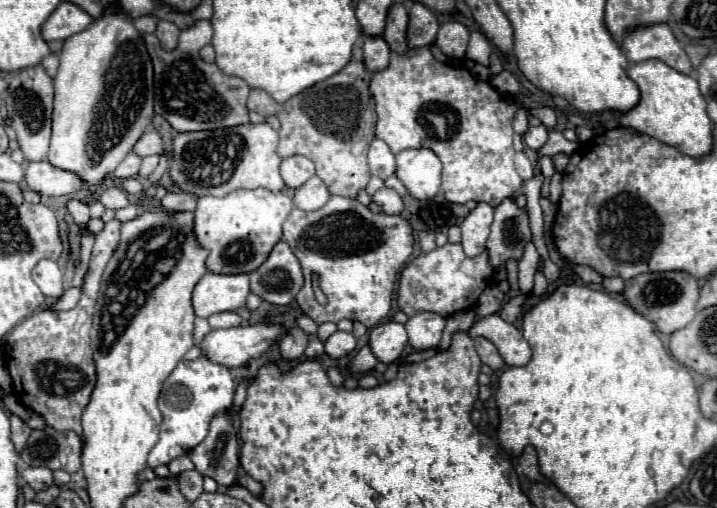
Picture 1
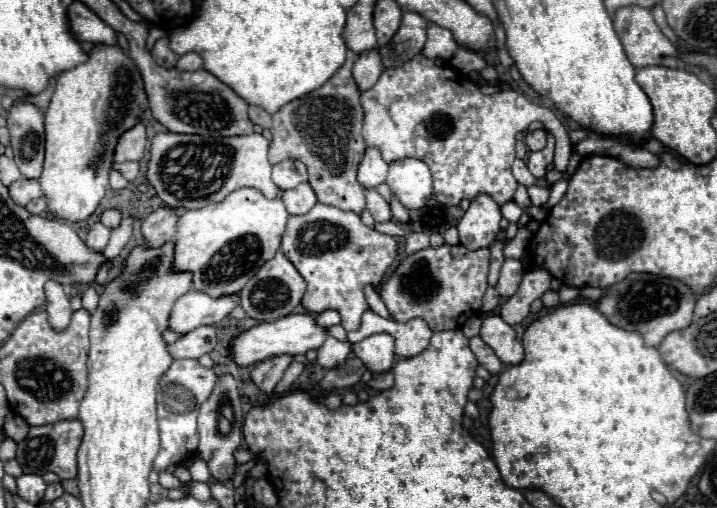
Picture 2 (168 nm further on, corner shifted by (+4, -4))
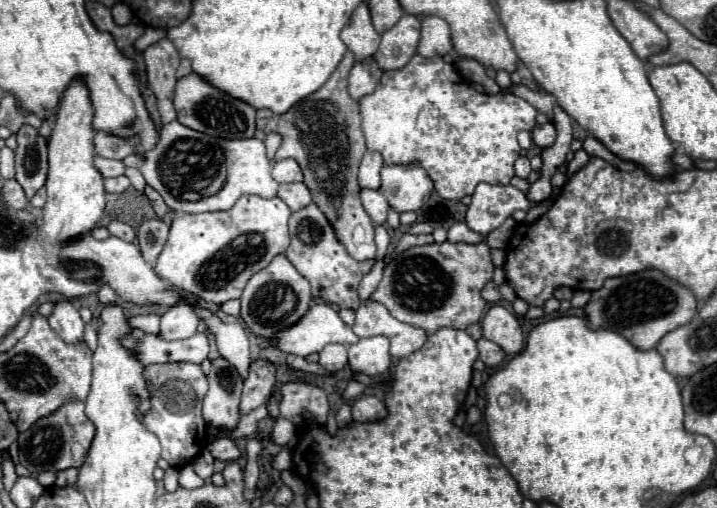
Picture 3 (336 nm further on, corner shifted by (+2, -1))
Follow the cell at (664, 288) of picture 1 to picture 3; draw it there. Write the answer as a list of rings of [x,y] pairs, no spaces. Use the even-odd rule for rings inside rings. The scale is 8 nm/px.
[[[645,269],[607,279],[601,289],[593,291],[585,313],[593,329],[613,329],[623,337],[629,337],[639,349],[653,349],[665,333],[687,325],[693,319],[697,313],[697,299],[689,287],[665,277],[657,269]]]

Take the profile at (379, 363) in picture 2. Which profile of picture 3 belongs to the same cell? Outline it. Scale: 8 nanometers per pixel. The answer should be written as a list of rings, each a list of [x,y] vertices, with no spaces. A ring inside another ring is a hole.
[[[377,335],[349,345],[349,365],[353,371],[361,371],[369,377],[387,375],[391,369],[389,339]]]

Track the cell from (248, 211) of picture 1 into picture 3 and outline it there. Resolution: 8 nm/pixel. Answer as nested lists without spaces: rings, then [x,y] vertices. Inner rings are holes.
[[[243,195],[231,209],[227,211],[213,211],[213,213],[179,213],[171,223],[169,239],[157,259],[155,271],[167,279],[171,285],[189,291],[209,303],[223,305],[229,299],[241,297],[247,281],[251,275],[261,271],[269,261],[285,253],[289,247],[289,231],[287,231],[287,219],[291,215],[291,209],[281,201],[279,197],[265,199],[259,195]]]

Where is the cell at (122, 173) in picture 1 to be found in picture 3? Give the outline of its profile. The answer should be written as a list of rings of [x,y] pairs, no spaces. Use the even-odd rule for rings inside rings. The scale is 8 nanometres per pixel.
[[[119,175],[119,177],[113,177],[113,179],[105,179],[105,189],[109,193],[123,193],[129,185],[131,183],[129,183],[127,175]]]

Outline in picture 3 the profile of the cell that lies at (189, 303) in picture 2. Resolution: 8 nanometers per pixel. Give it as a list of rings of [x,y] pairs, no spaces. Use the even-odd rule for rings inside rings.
[[[181,301],[173,305],[165,315],[161,315],[161,339],[187,339],[199,327],[199,315],[195,305]]]

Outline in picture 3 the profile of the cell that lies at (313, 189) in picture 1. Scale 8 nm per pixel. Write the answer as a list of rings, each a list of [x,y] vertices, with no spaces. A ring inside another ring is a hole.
[[[287,183],[279,185],[279,199],[283,199],[291,211],[299,211],[311,203],[311,191],[305,183]]]

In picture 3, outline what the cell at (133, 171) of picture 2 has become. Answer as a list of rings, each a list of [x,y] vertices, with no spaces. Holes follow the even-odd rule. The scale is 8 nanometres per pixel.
[[[97,157],[97,159],[95,159],[95,167],[103,173],[103,177],[119,177],[119,175],[125,173],[123,161],[117,161],[117,159]]]

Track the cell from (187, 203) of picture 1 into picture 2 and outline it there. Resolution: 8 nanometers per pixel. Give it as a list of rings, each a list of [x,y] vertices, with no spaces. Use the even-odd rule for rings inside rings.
[[[157,208],[155,212],[151,212],[141,224],[145,246],[161,248],[163,244],[171,242],[177,230],[177,218],[179,216],[171,208]]]

